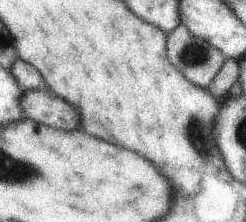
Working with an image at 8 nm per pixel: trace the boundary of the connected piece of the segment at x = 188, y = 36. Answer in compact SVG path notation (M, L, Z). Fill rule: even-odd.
M180 24L171 32L167 33L167 54L168 59L196 86L207 88L218 75L225 62L225 55L206 40L193 36L190 30Z

